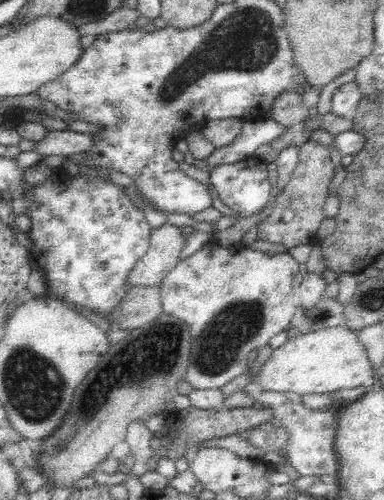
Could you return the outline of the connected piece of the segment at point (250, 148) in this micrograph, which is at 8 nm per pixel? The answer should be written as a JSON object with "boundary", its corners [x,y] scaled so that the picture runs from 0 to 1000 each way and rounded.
{"boundary":[[[708,236],[630,244],[625,266],[599,290],[563,296],[539,320],[510,320],[508,334],[549,342],[573,326],[615,326],[661,308],[680,290],[724,278],[745,260],[714,250]]]}

